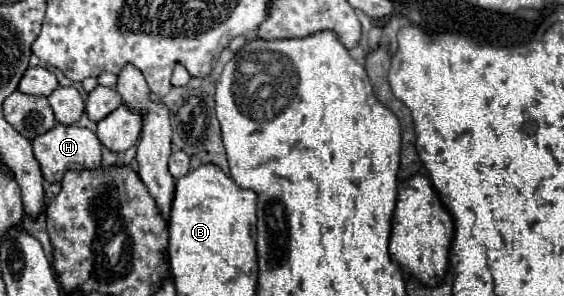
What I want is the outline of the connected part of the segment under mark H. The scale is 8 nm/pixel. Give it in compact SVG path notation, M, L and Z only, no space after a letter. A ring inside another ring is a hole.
M56 124L52 130L48 130L42 136L34 138L34 156L40 162L42 174L46 182L58 182L68 170L84 170L84 168L96 168L100 164L100 154L102 154L102 144L98 136L80 126L72 124Z

